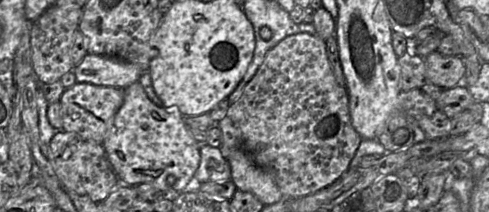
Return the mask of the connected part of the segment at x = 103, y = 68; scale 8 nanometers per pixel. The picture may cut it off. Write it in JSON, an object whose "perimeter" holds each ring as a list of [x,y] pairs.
{"perimeter":[[[89,53],[74,66],[73,71],[76,82],[123,89],[138,82],[144,72],[137,65]]]}

